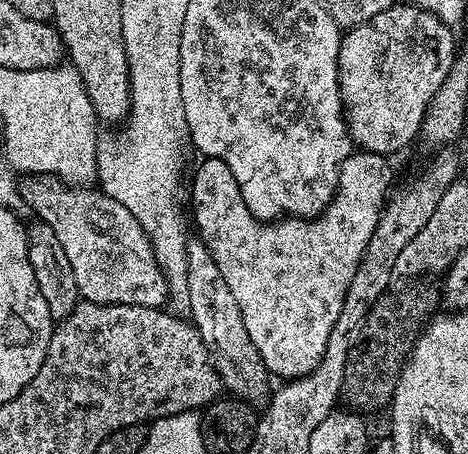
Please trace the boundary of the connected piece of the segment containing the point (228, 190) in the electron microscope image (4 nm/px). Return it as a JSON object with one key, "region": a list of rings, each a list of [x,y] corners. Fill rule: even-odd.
{"region":[[[368,152],[350,154],[347,160],[341,162],[337,192],[323,213],[318,214],[316,218],[286,216],[271,222],[263,222],[260,218],[256,218],[247,208],[247,204],[243,204],[239,184],[235,184],[235,176],[231,176],[231,168],[227,168],[227,164],[223,164],[223,160],[202,157],[200,161],[197,171],[193,174],[193,222],[197,225],[198,231],[196,230],[196,233],[201,241],[205,243],[211,256],[215,256],[215,264],[219,264],[219,272],[223,272],[223,280],[227,280],[227,288],[231,288],[231,293],[235,295],[235,300],[239,304],[239,312],[243,312],[243,324],[247,324],[247,336],[251,336],[251,344],[255,344],[255,348],[259,348],[259,356],[274,379],[288,380],[307,376],[319,364],[319,360],[323,360],[323,352],[327,348],[327,336],[331,336],[331,328],[335,328],[335,320],[339,320],[339,312],[343,312],[343,300],[347,296],[347,288],[351,288],[351,276],[355,276],[355,268],[359,268],[359,260],[363,260],[363,252],[379,224],[381,212],[385,209],[386,201],[390,197],[390,159],[384,154],[370,154]]]}

